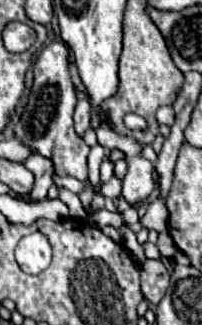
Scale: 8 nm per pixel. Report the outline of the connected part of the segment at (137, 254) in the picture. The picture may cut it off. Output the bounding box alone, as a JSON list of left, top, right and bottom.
[125,230,147,264]

